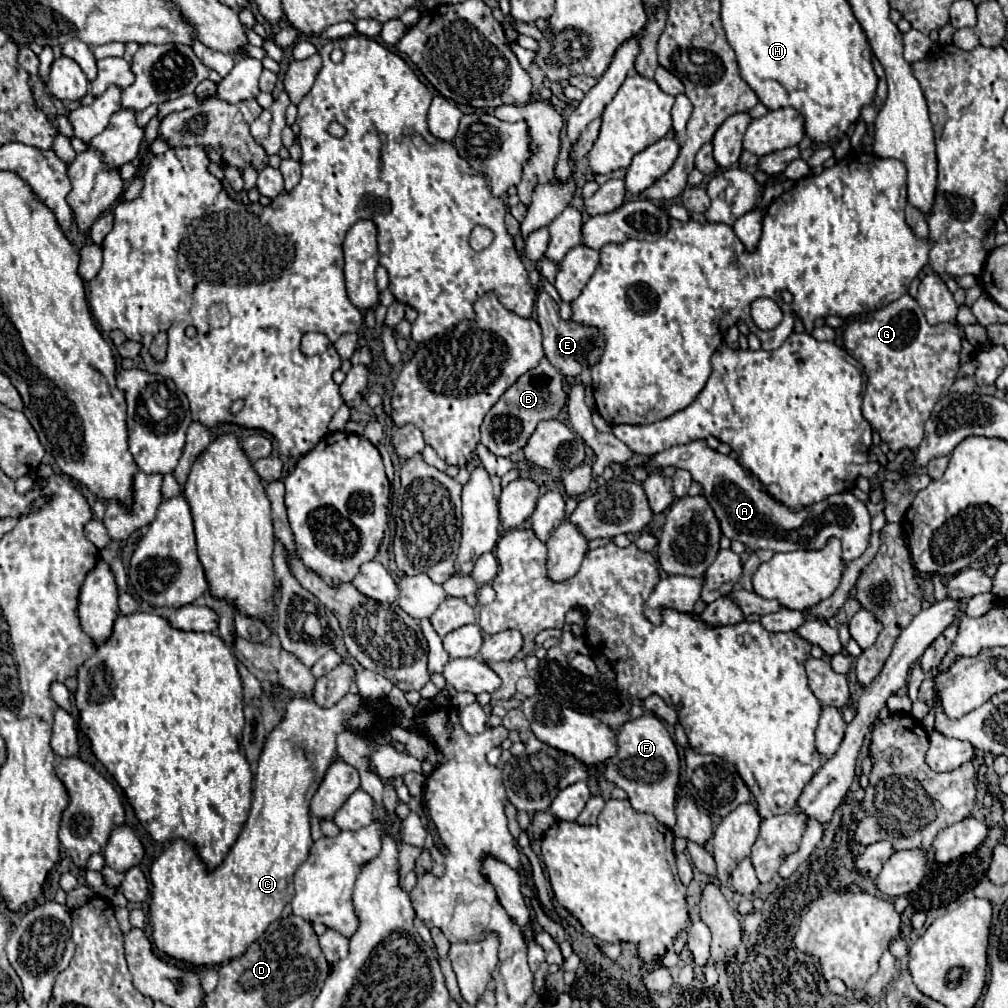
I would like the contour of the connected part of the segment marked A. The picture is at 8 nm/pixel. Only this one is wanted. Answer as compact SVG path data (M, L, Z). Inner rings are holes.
M696 440L682 446L672 446L650 458L650 468L684 468L692 474L692 480L702 486L702 496L708 500L716 518L720 520L722 534L730 540L740 540L750 548L770 548L774 552L794 552L794 550L820 550L830 538L842 542L842 562L860 558L870 544L870 514L864 502L860 502L852 492L834 494L818 504L806 506L800 512L790 512L784 504L772 500L762 492L760 484L748 476L742 466L716 450L710 450L704 440Z

